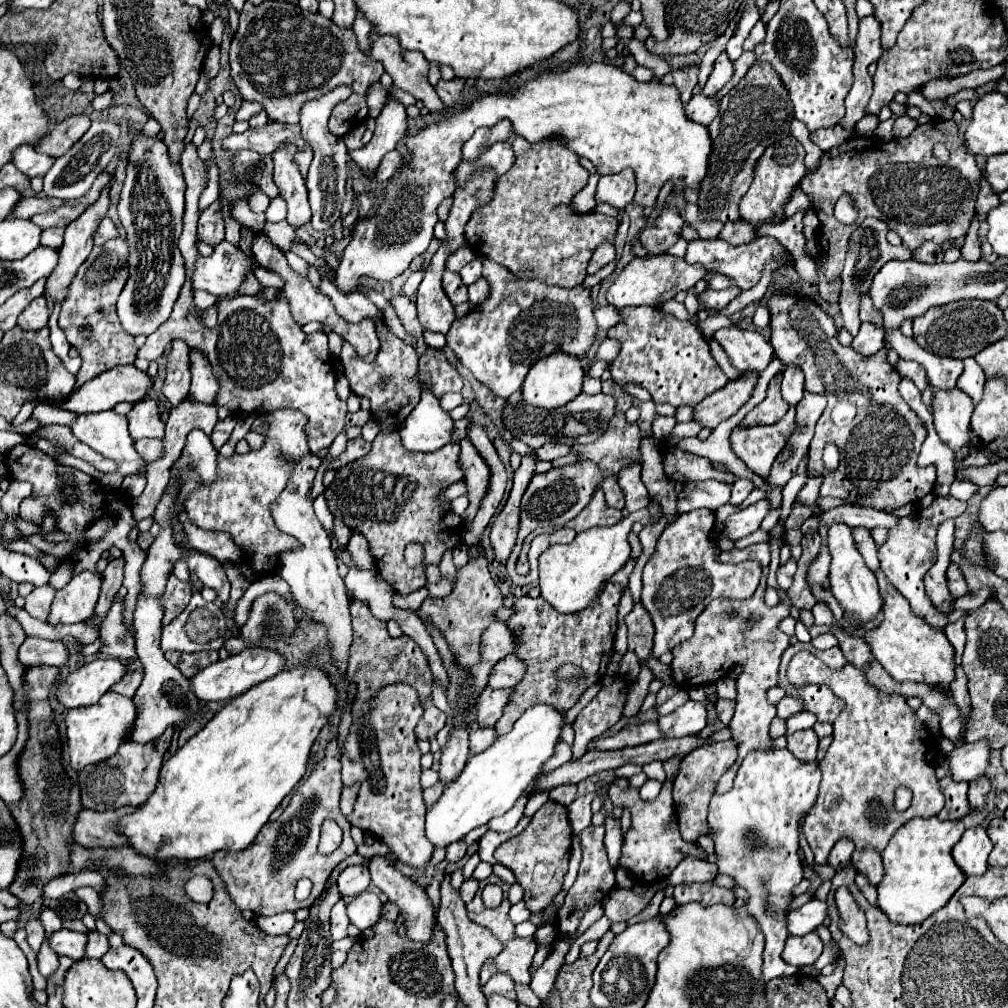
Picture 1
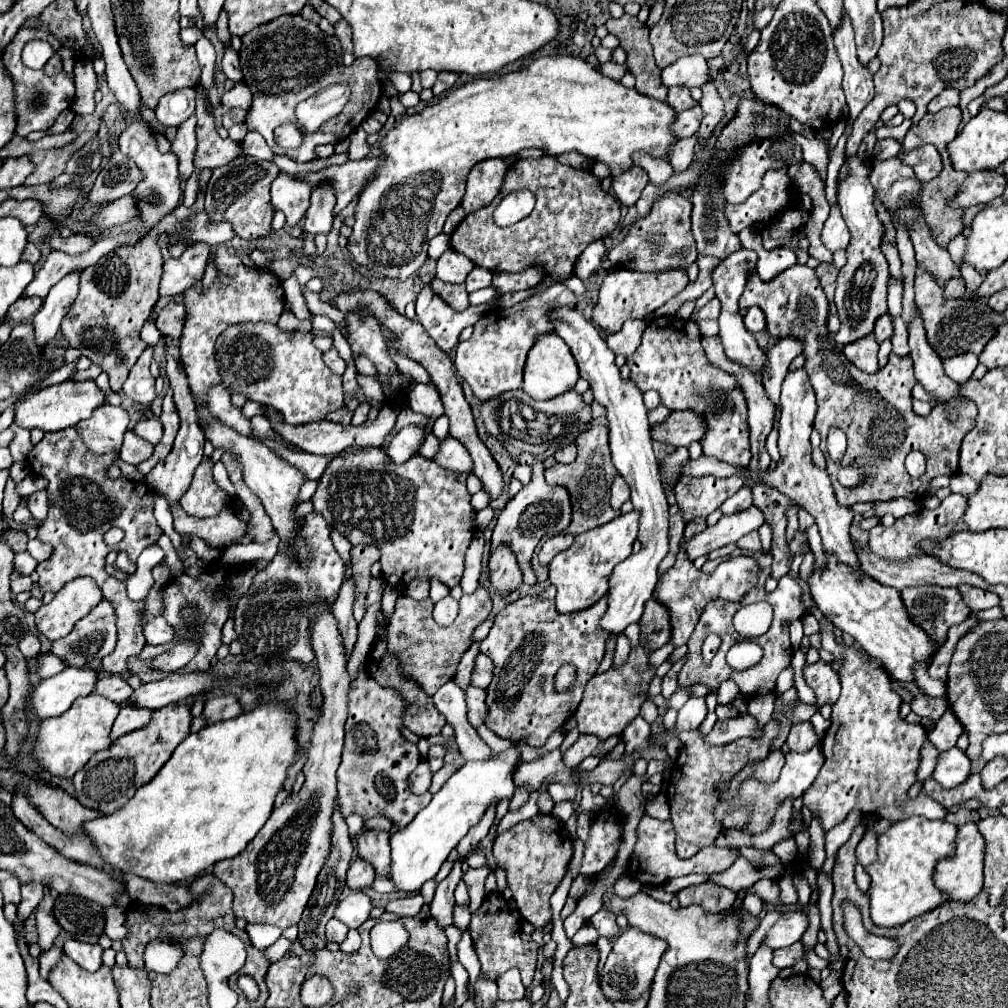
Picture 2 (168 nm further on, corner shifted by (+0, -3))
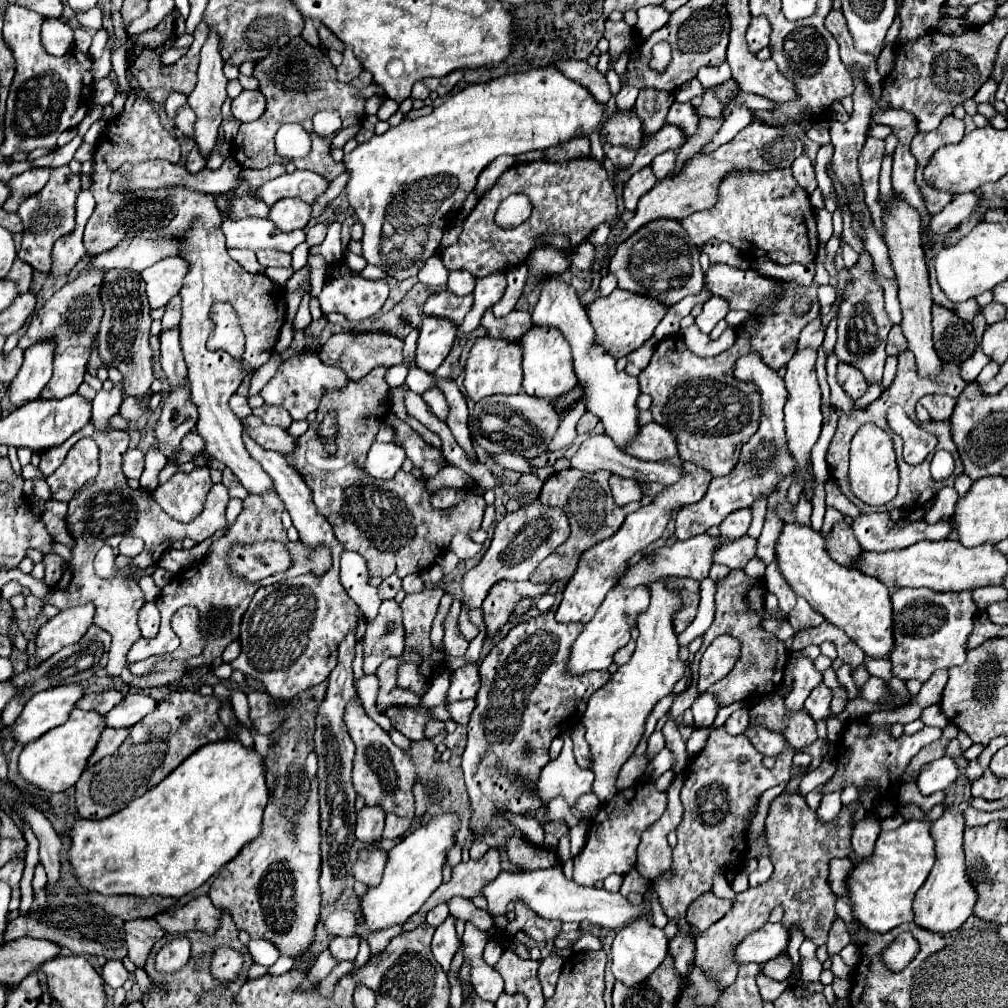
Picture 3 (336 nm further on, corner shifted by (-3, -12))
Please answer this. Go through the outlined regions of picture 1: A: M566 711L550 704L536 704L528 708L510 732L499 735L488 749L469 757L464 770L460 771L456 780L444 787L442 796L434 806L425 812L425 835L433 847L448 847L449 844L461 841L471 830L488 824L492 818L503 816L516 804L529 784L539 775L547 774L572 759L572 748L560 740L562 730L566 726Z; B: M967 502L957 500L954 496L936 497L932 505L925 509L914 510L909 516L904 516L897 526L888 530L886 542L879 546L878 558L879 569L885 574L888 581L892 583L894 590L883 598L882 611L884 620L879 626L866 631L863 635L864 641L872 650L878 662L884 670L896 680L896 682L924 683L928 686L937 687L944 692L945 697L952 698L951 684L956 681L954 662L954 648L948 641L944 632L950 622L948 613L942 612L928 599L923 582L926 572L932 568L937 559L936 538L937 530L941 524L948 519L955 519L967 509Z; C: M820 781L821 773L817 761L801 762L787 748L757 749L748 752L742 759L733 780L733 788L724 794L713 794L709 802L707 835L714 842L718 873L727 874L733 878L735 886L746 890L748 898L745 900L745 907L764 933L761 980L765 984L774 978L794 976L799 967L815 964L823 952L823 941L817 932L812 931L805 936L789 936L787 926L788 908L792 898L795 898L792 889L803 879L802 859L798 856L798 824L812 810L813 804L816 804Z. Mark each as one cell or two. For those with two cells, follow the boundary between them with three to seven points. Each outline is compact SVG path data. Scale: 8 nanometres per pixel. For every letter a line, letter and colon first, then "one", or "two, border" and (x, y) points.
A: two, border (560, 740), (556, 744), (553, 754), (541, 769), (541, 774)
B: two, border (894, 589), (907, 601), (913, 612), (933, 627), (943, 631)
C: two, border (789, 936), (785, 940), (781, 957), (798, 967)

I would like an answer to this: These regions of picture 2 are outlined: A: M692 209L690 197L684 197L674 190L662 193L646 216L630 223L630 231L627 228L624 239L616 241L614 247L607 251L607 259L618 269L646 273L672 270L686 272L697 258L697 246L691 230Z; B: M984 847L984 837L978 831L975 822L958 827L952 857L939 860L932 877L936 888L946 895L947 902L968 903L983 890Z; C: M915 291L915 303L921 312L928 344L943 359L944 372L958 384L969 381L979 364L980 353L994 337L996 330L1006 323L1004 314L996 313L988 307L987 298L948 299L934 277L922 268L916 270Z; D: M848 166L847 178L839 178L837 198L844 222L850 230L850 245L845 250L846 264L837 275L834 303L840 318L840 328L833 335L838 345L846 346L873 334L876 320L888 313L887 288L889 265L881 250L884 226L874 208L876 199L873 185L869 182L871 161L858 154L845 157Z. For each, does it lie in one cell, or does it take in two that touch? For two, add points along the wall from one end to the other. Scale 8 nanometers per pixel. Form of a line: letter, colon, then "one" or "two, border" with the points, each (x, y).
A: one
B: one
C: two, border (978, 356), (971, 351), (967, 351), (946, 357), (943, 360)
D: one

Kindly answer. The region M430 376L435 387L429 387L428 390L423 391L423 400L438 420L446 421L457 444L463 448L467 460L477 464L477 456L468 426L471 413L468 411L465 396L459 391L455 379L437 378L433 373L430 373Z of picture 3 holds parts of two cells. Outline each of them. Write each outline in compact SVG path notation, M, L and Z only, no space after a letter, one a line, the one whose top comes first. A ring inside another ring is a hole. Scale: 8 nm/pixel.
M430 373L435 387L439 388L445 395L448 402L448 415L446 423L450 428L457 444L463 448L467 460L473 464L477 464L477 456L473 449L472 436L469 430L468 421L471 413L468 411L468 406L465 396L459 391L455 379L437 378L433 373Z
M429 387L423 391L423 400L431 408L433 415L437 416L438 420L446 421L448 415L448 402L445 395L439 388Z

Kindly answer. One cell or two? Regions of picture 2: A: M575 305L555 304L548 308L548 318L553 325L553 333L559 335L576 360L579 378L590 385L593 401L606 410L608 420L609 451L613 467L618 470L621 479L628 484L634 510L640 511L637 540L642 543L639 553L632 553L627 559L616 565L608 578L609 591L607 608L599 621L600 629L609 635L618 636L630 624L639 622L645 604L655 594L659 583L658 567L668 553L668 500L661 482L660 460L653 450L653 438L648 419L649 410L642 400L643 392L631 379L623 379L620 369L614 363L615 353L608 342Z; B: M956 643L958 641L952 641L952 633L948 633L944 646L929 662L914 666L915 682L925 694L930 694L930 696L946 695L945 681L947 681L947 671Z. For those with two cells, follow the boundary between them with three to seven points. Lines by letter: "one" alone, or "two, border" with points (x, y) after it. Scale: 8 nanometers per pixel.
A: one
B: two, border (930, 661), (930, 665), (927, 668), (928, 673), (933, 678), (944, 682)

